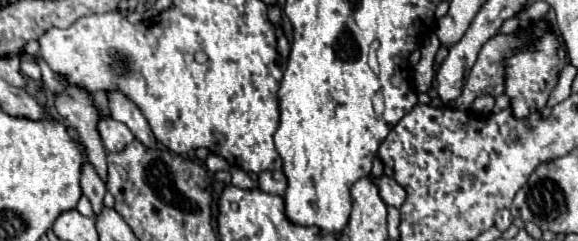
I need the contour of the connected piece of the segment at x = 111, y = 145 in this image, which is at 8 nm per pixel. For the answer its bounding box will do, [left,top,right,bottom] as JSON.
[98,116,134,152]

